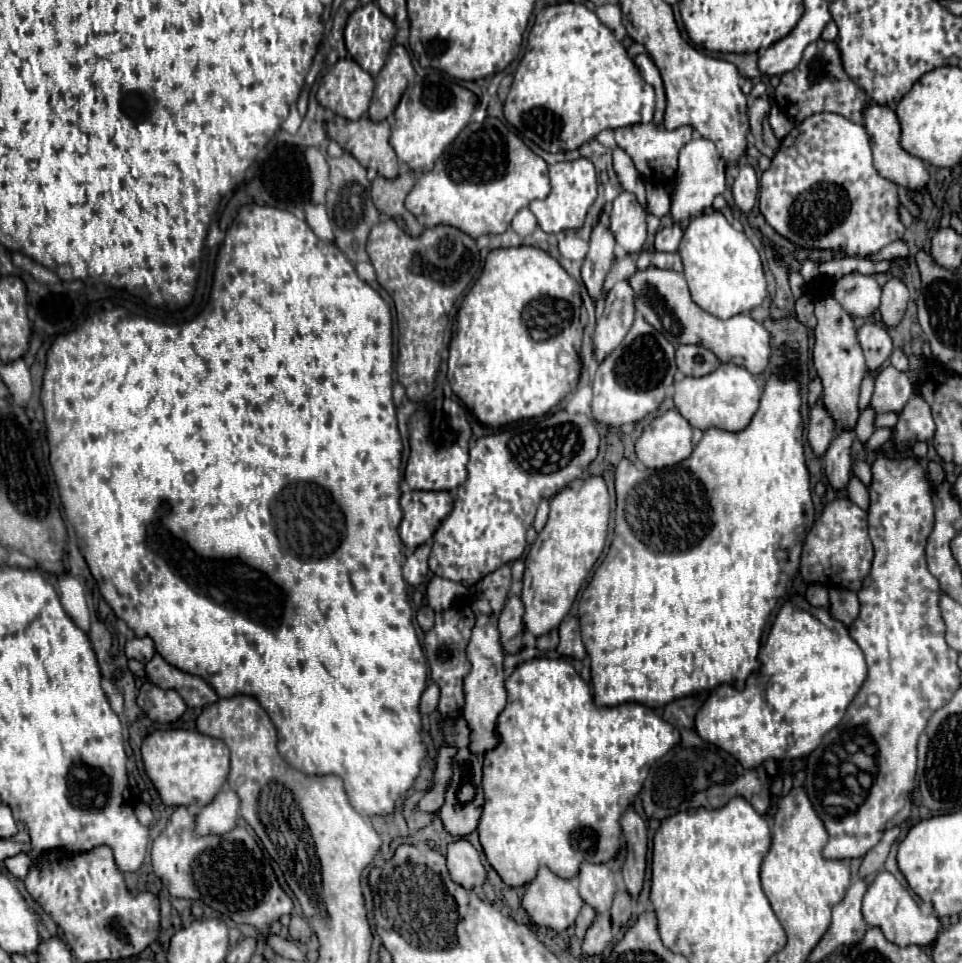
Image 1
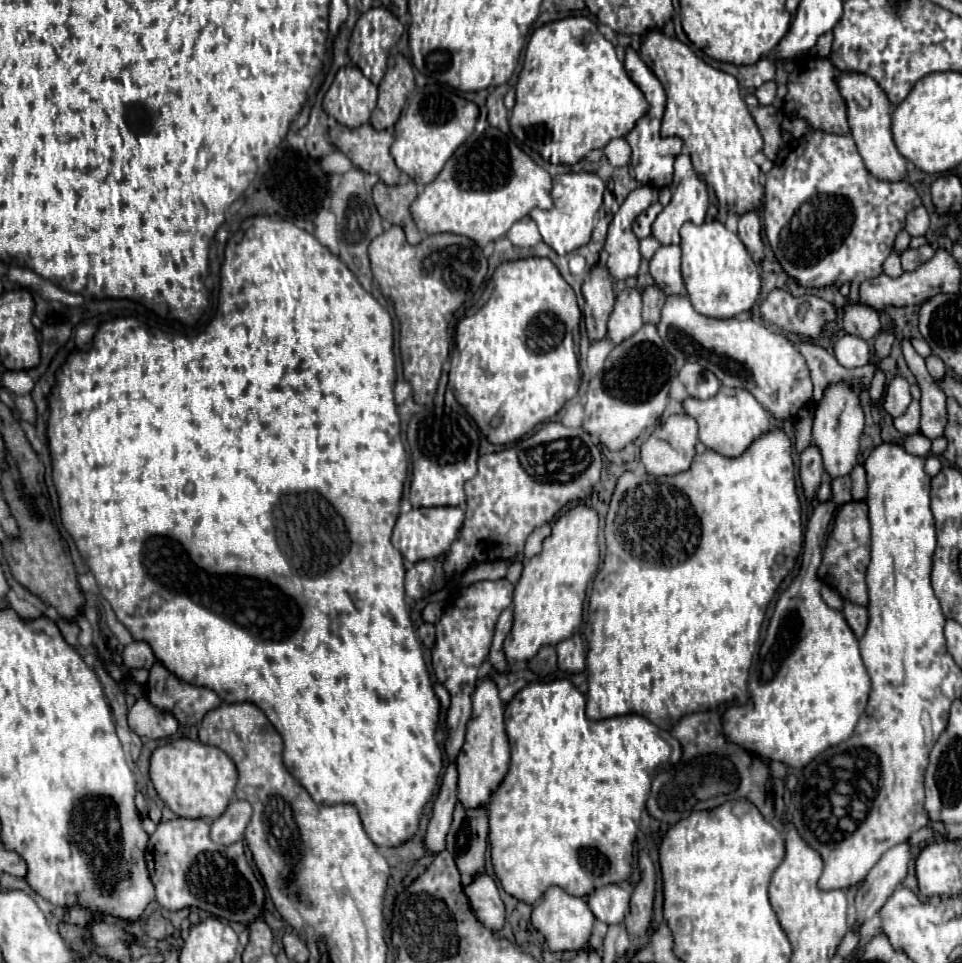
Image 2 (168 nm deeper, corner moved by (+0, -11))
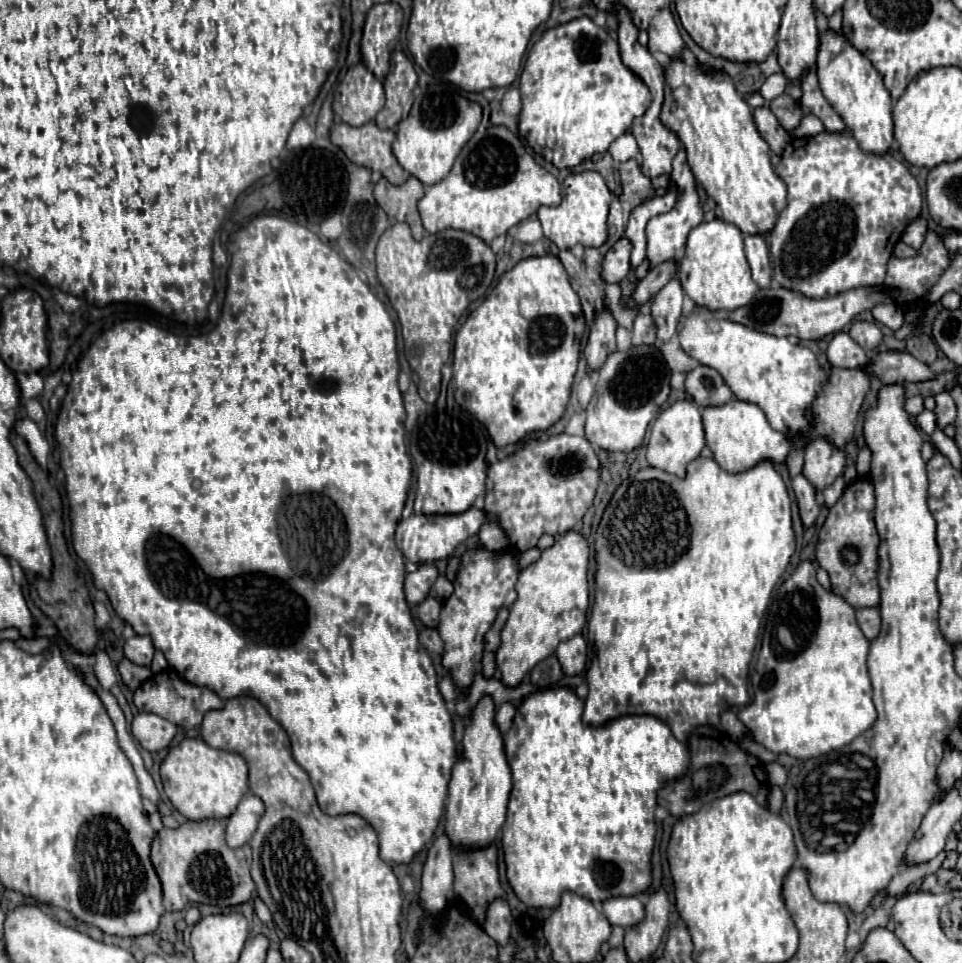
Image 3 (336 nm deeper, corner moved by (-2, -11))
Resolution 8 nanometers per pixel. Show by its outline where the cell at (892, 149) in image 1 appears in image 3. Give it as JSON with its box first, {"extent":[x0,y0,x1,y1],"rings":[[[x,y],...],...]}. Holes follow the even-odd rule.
{"extent":[817,29,893,151],"rings":[[[831,29],[819,33],[817,77],[825,99],[831,103],[831,107],[835,107],[855,139],[859,139],[859,147],[867,147],[867,151],[889,151],[893,145],[893,101],[871,61],[857,51],[843,33]]]}

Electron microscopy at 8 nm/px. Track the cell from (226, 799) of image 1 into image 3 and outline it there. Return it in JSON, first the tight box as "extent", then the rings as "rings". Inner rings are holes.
{"extent":[227,795,265,847],"rings":[[[247,795],[239,803],[235,815],[231,815],[231,819],[227,821],[227,845],[241,847],[249,843],[263,813],[265,813],[263,801],[257,795]]]}

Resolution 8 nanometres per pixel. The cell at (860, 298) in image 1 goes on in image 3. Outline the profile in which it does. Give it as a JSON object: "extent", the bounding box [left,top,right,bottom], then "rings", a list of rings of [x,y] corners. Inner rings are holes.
{"extent":[849,321,883,353],"rings":[[[855,321],[853,327],[851,327],[851,331],[849,331],[849,335],[867,353],[875,351],[881,345],[881,341],[883,341],[883,333],[881,333],[879,325],[877,323],[869,323],[869,321]]]}

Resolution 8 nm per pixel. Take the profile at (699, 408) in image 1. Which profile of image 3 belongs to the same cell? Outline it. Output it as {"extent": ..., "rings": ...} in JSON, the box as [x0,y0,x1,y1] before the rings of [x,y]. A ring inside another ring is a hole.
{"extent":[703,399,791,473],"rings":[[[733,399],[723,407],[705,407],[703,425],[705,425],[707,447],[713,451],[713,457],[719,463],[719,467],[727,473],[747,471],[759,465],[761,461],[781,465],[787,453],[791,451],[791,441],[783,433],[777,433],[775,429],[771,429],[765,413],[753,403]]]}

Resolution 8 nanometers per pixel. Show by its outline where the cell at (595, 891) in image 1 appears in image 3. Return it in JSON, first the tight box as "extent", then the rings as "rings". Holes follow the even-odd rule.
{"extent":[603,897,645,927],"rings":[[[617,897],[603,903],[603,915],[611,925],[633,927],[645,919],[645,907],[637,897]]]}

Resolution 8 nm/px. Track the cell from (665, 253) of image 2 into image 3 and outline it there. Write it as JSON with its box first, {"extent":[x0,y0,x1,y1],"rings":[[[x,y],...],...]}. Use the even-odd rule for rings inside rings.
{"extent":[651,279,683,343],"rings":[[[671,279],[655,295],[651,305],[651,317],[653,317],[657,341],[667,343],[677,333],[677,325],[681,317],[681,301],[683,301],[683,289],[677,279]]]}

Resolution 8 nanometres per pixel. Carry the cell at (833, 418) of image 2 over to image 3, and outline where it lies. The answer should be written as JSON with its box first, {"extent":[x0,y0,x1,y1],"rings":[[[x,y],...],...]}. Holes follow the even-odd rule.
{"extent":[803,437,845,491],"rings":[[[821,437],[813,439],[811,445],[805,449],[803,477],[817,491],[823,491],[835,481],[835,477],[843,475],[843,467],[845,467],[845,453],[837,447],[831,447]]]}

